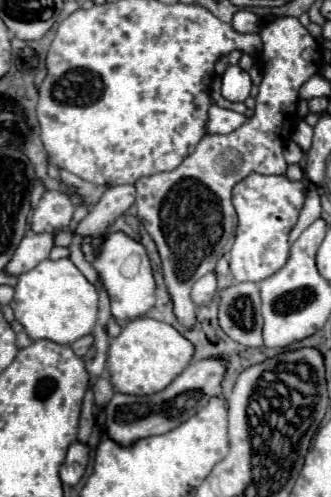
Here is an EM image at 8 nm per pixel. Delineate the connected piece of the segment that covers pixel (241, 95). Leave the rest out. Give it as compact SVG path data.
M229 66L221 76L221 96L229 102L245 102L249 98L251 78L239 66Z

